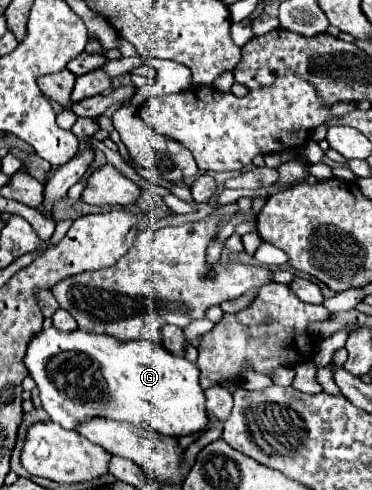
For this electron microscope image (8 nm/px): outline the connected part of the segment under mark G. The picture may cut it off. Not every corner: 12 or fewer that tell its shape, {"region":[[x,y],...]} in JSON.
{"region":[[49,327],[25,365],[49,421],[171,437],[209,423],[197,365]]}

